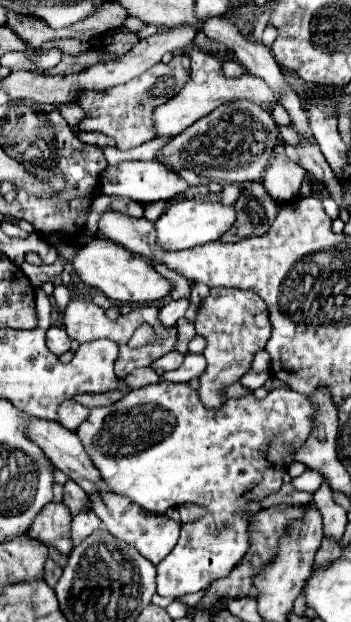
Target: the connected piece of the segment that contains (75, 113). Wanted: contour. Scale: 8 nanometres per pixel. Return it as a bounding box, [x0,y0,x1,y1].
[57,102,83,124]

